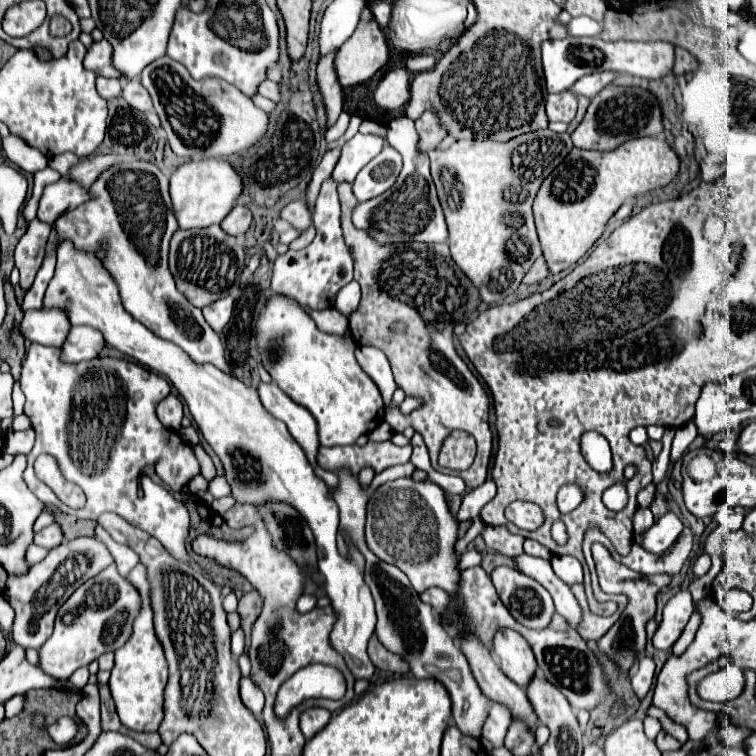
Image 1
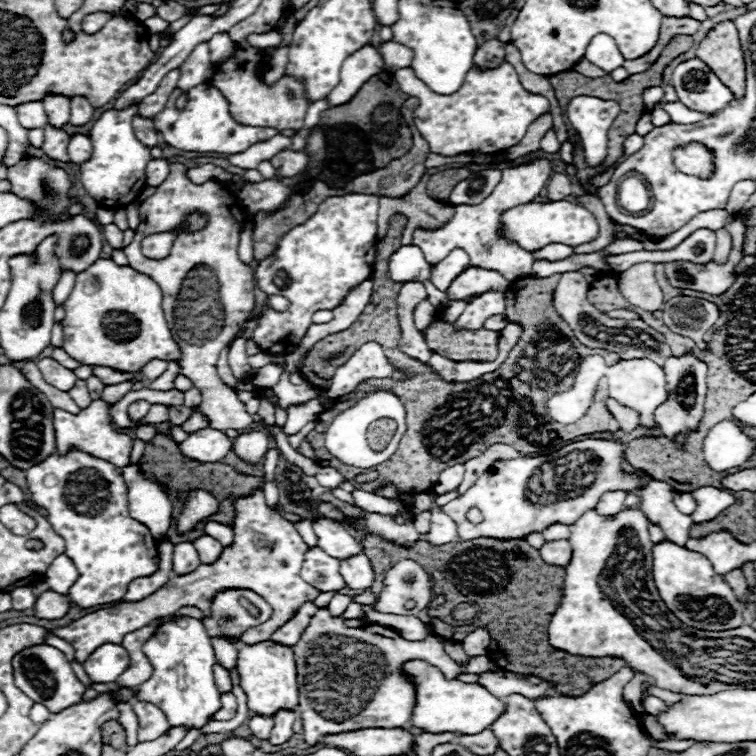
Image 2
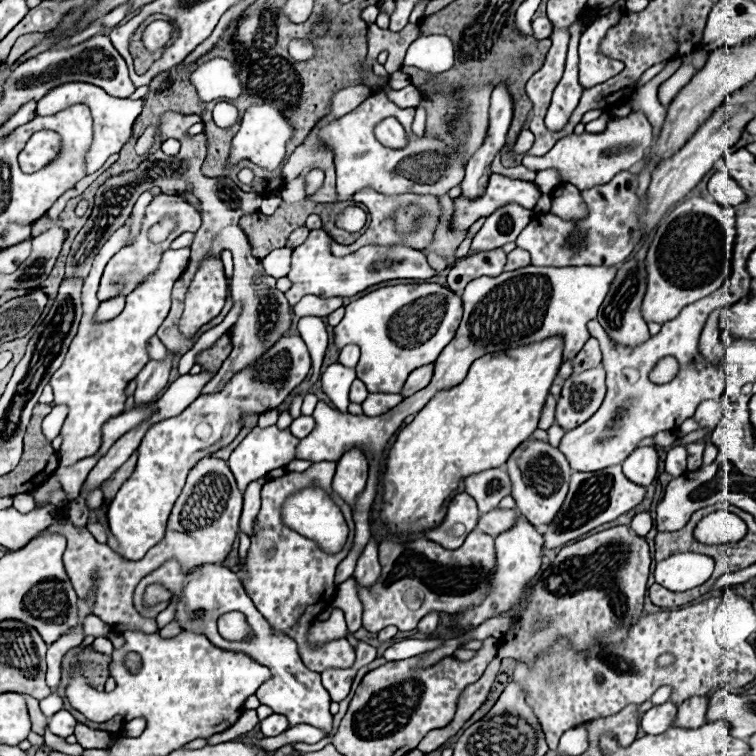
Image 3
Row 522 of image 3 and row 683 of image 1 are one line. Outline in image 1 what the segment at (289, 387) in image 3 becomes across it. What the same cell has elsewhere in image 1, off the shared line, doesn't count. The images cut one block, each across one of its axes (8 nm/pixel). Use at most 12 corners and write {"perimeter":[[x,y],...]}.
{"perimeter":[[146,568],[126,580],[140,616],[118,648],[110,690],[120,722],[156,732],[168,664],[152,624]]}

